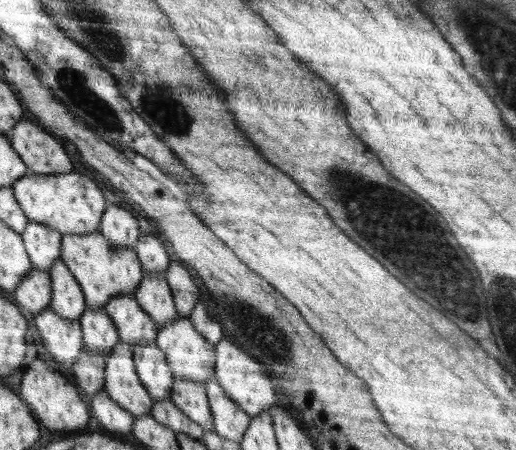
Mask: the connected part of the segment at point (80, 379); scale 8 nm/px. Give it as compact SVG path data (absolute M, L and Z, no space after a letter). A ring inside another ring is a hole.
M86 350L72 363L71 375L77 381L77 385L85 392L87 397L92 397L104 387L104 369L106 359L103 357L91 357Z

